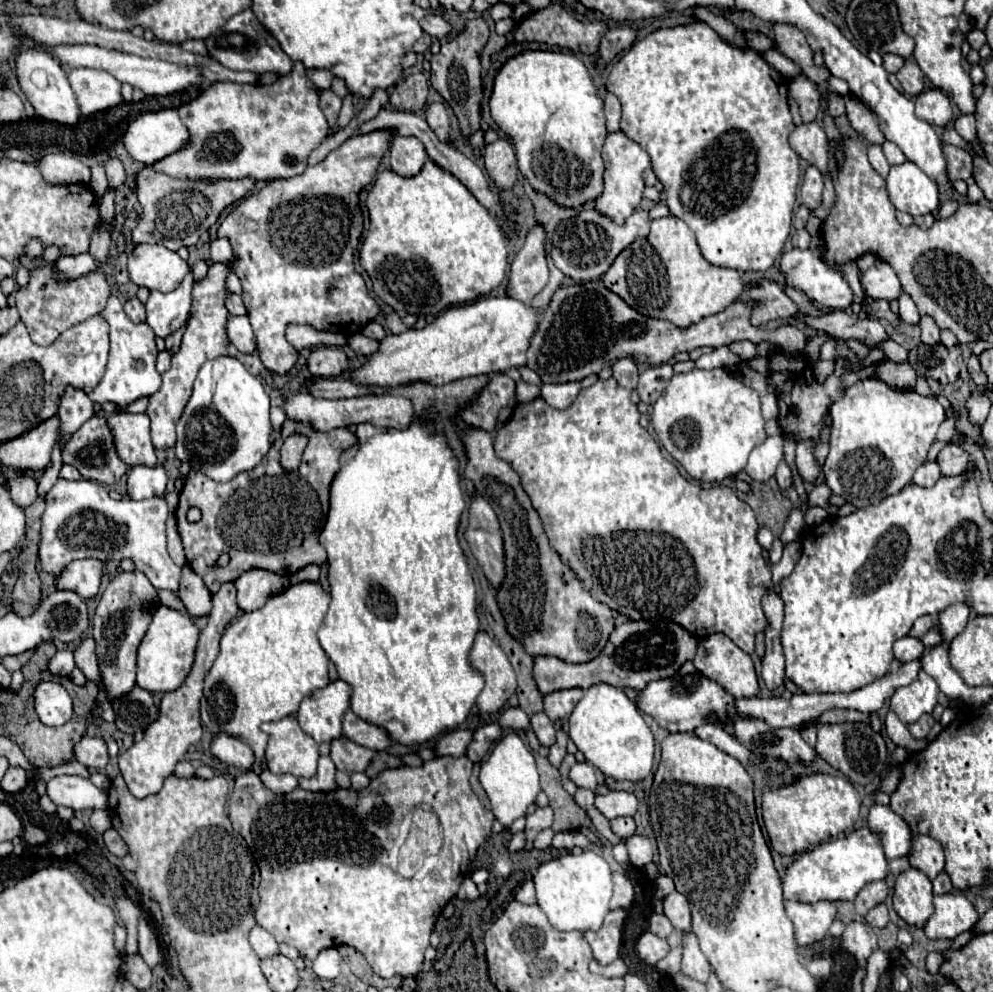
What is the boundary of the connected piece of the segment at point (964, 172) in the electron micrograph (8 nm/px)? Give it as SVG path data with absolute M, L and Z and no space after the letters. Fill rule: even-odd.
M945 145L945 155L947 155L947 171L953 181L957 179L967 181L973 175L973 151L955 145Z

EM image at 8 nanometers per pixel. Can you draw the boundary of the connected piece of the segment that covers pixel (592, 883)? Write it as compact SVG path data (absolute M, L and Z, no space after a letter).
M583 851L581 855L567 853L559 859L551 859L543 863L535 877L537 905L545 911L549 923L557 931L597 931L609 913L611 899L611 871L607 861L595 851Z

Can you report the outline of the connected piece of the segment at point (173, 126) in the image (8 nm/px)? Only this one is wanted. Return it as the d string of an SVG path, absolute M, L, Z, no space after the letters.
M175 109L143 113L129 123L123 133L127 153L141 163L155 163L165 155L179 151L189 141L189 133Z

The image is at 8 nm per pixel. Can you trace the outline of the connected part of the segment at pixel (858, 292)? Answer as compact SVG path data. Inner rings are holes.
M849 261L841 267L834 266L834 268L838 269L844 274L846 281L849 283L849 286L853 291L854 302L862 304L864 300L863 289L858 278L858 268L856 261Z

